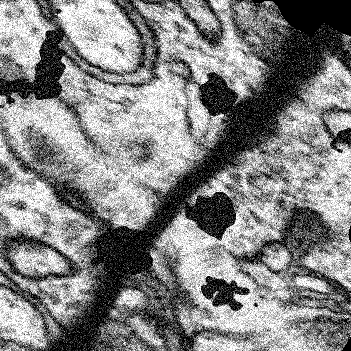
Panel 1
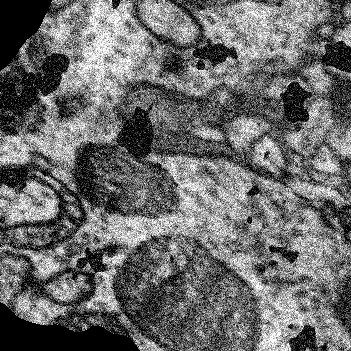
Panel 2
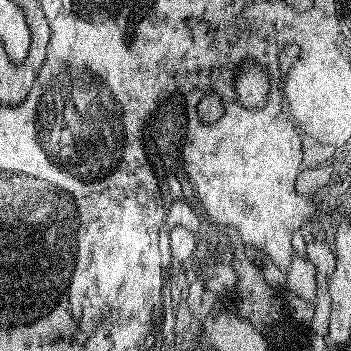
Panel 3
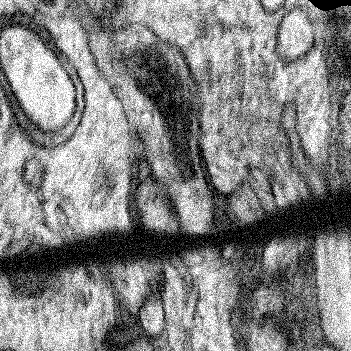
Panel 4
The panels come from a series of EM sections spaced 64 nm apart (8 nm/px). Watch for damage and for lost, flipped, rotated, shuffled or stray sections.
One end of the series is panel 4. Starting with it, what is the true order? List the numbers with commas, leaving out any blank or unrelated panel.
4, 1, 2, 3

